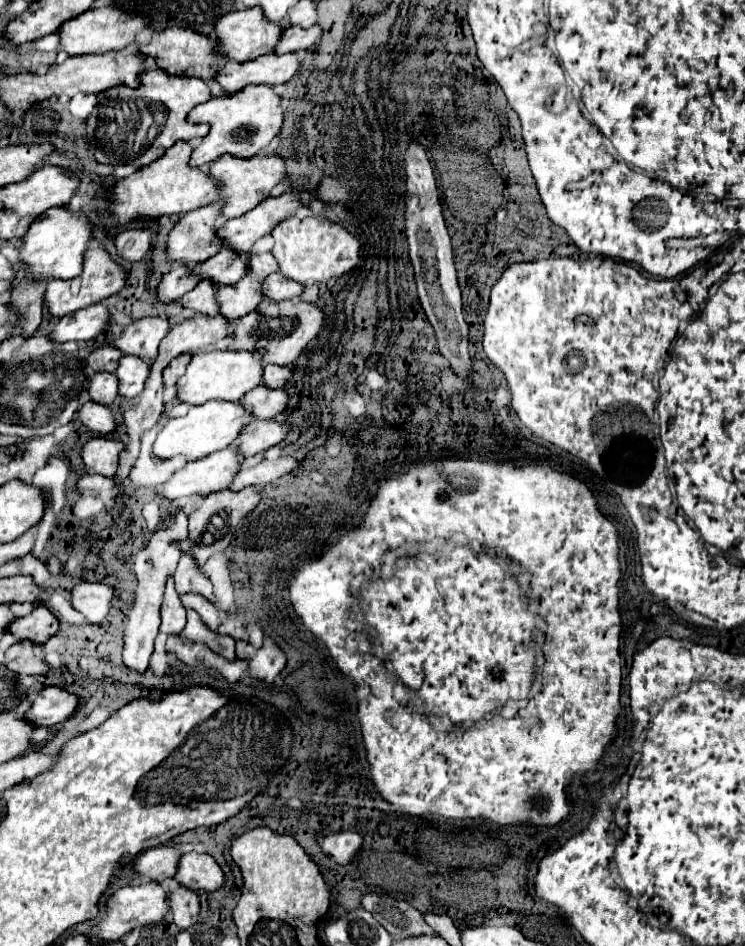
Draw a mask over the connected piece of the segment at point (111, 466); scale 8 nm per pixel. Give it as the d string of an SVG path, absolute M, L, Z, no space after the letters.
M94 437L82 445L82 461L88 473L104 477L116 475L116 459L120 455L120 441L108 437Z

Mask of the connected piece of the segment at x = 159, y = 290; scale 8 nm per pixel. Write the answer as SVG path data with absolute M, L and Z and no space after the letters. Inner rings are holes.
M172 267L168 271L170 277L166 277L166 273L162 275L162 281L156 287L156 299L160 303L174 303L186 291L190 291L192 287L196 287L196 283L200 279L188 279L188 269L190 267Z

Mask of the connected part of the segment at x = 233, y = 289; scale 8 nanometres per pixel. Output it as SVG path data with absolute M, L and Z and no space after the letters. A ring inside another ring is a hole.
M246 275L238 283L220 285L214 295L216 303L220 305L220 315L234 321L250 311L256 311L258 303L264 299L260 291L256 291L256 283L260 283L260 279L252 279L252 275Z

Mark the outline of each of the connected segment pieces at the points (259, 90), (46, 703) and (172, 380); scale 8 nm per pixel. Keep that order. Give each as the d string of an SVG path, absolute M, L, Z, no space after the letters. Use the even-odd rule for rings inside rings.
M248 85L236 95L220 95L220 97L208 99L206 103L196 105L186 117L186 121L194 125L198 123L210 125L208 135L202 137L200 145L192 149L188 165L202 167L226 153L242 159L254 157L262 147L266 147L280 133L282 119L284 119L284 109L280 107L280 97L274 93L272 87ZM240 129L244 129L244 137L240 137Z
M46 687L26 711L24 721L34 727L52 727L66 721L78 705L78 697L60 687Z
M186 353L186 355L180 355L180 357L172 359L172 363L164 369L166 387L174 387L176 385L176 379L184 373L184 367L190 363L190 359L192 359L192 353Z

